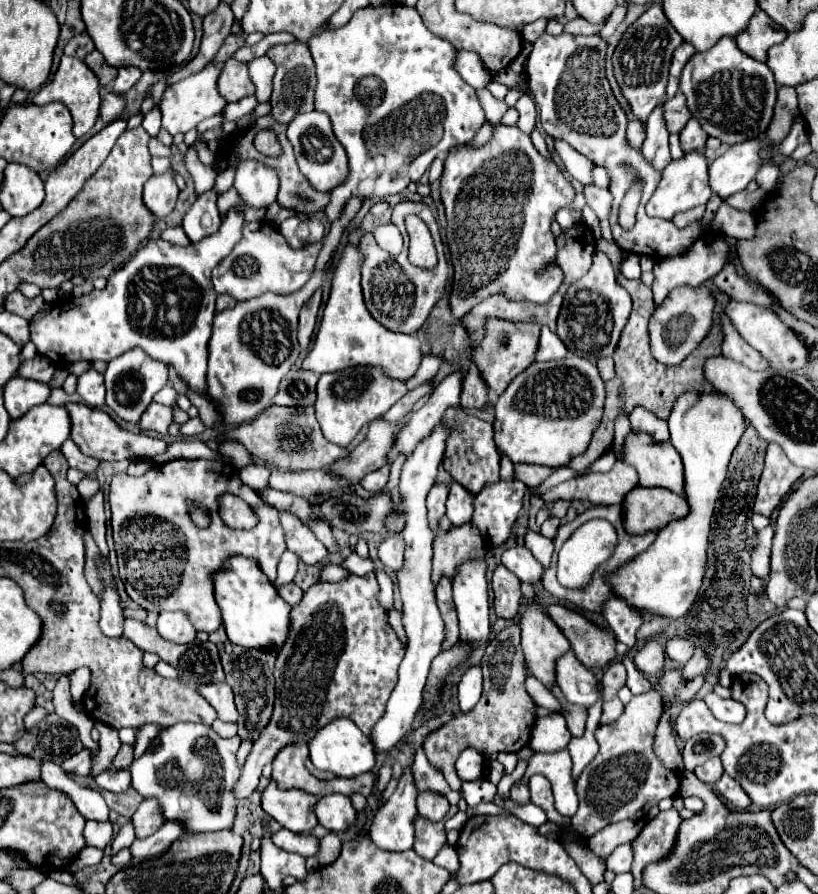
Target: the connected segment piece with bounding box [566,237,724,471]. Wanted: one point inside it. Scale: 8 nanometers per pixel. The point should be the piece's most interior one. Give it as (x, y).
(640, 380)

